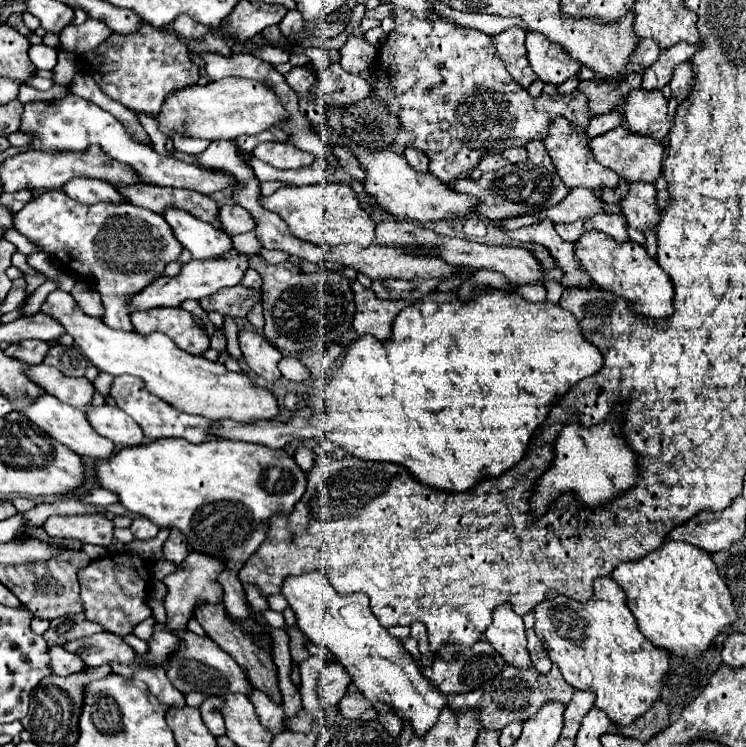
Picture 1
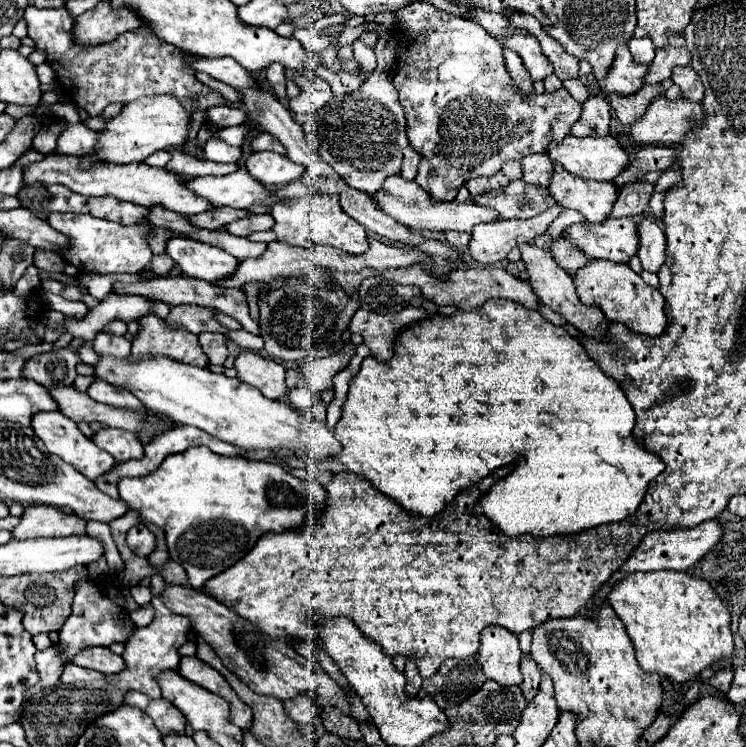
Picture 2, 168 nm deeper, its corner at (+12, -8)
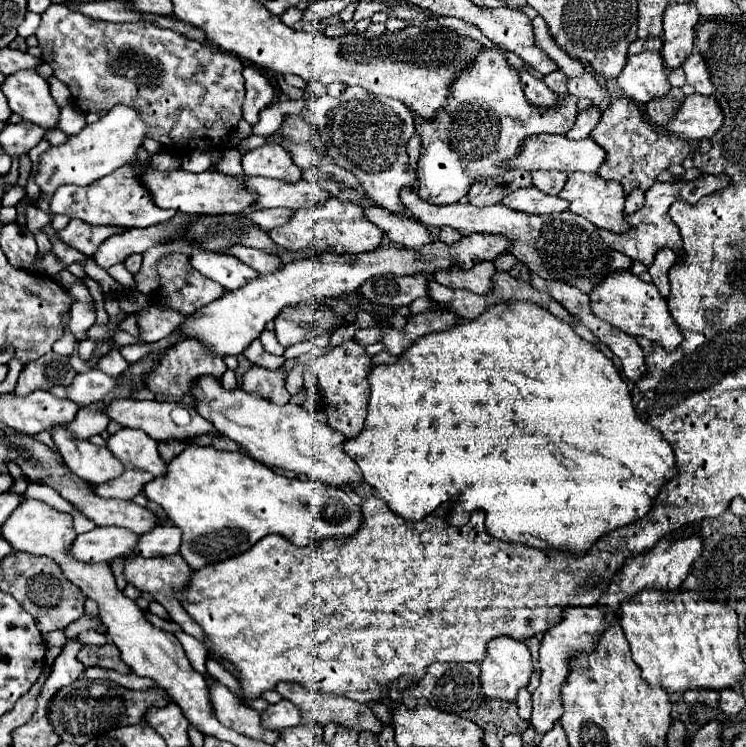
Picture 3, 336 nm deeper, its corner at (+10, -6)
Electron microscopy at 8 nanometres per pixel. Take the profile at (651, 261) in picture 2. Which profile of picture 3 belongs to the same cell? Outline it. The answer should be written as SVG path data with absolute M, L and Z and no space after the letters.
M662 248L662 250L658 250L654 262L652 262L650 268L648 268L648 272L650 272L650 276L652 276L652 282L656 284L656 288L660 290L660 294L662 294L664 298L668 298L668 294L670 294L668 270L670 270L670 266L676 262L676 258L678 258L678 256L676 256L676 252L674 252L672 248Z

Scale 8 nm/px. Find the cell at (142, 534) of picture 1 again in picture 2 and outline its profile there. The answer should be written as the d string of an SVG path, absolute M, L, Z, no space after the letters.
M138 524L134 526L128 536L126 536L126 542L130 546L130 550L138 556L148 556L156 550L156 536L144 526L144 524Z

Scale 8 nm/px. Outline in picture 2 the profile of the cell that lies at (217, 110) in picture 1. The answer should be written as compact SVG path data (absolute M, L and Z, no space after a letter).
M148 96L124 104L120 114L110 118L100 132L100 152L84 156L84 160L108 160L108 164L144 162L152 152L166 150L170 144L184 144L188 140L190 120L184 106L172 96Z

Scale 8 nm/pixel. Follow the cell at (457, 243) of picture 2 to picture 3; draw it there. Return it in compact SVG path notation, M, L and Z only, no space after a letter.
M442 228L440 234L438 234L438 240L444 242L444 244L456 244L460 238L462 238L462 234L454 228Z

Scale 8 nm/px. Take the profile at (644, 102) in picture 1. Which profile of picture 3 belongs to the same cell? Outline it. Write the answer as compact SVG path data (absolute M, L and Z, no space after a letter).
M692 94L680 108L674 110L666 124L670 134L678 134L684 140L704 140L712 138L722 126L722 112L712 96Z

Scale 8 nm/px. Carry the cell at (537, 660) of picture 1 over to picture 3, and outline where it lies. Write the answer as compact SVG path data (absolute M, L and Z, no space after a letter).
M520 688L518 692L518 698L516 698L516 704L518 704L518 712L524 720L530 718L532 714L532 694L528 692L528 688Z

